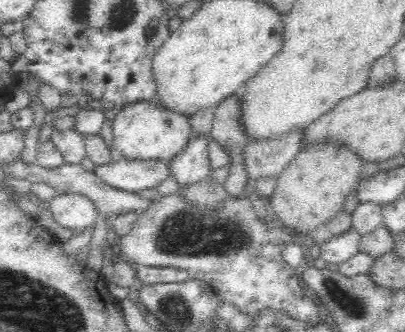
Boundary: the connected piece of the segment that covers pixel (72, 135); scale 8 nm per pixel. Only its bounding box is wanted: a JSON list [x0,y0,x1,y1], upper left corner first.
[47,112,86,164]

